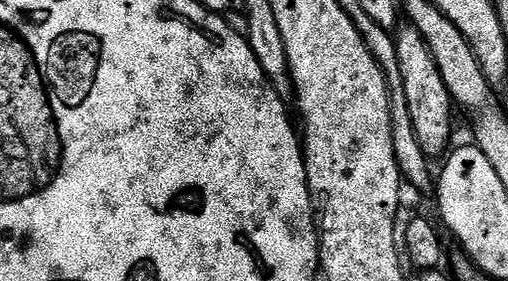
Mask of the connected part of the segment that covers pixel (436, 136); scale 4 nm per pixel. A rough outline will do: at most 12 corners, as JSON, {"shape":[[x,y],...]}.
{"shape":[[394,33],[417,142],[429,158],[451,140],[453,101],[425,38]]}

